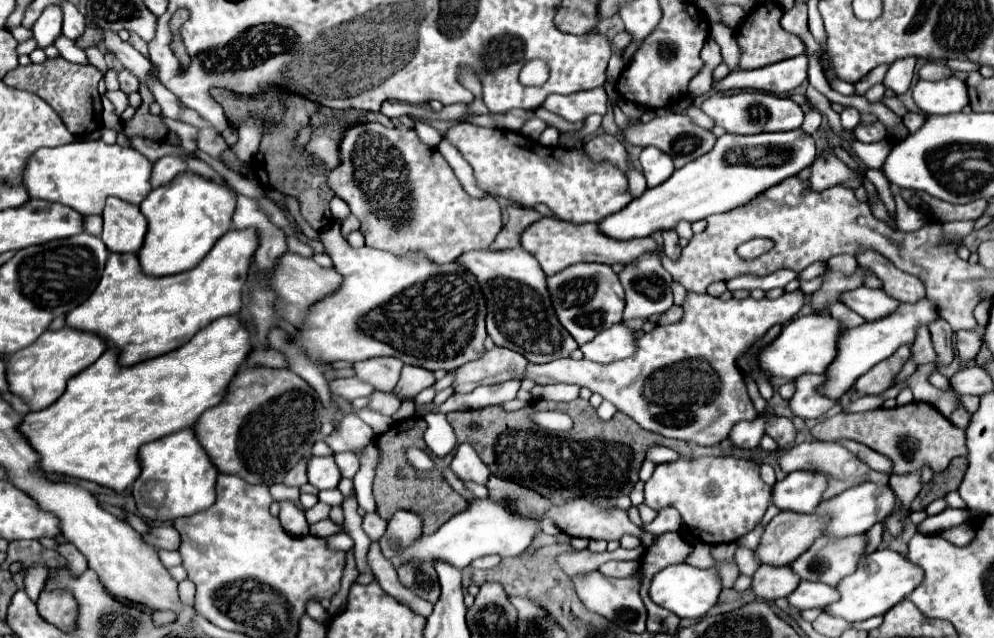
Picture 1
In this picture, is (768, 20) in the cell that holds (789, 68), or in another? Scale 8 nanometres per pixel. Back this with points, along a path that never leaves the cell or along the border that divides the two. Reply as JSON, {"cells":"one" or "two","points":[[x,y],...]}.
{"cells":"two","points":[[741,70],[767,67],[768,65],[784,61],[784,59],[803,55],[806,52]]}

